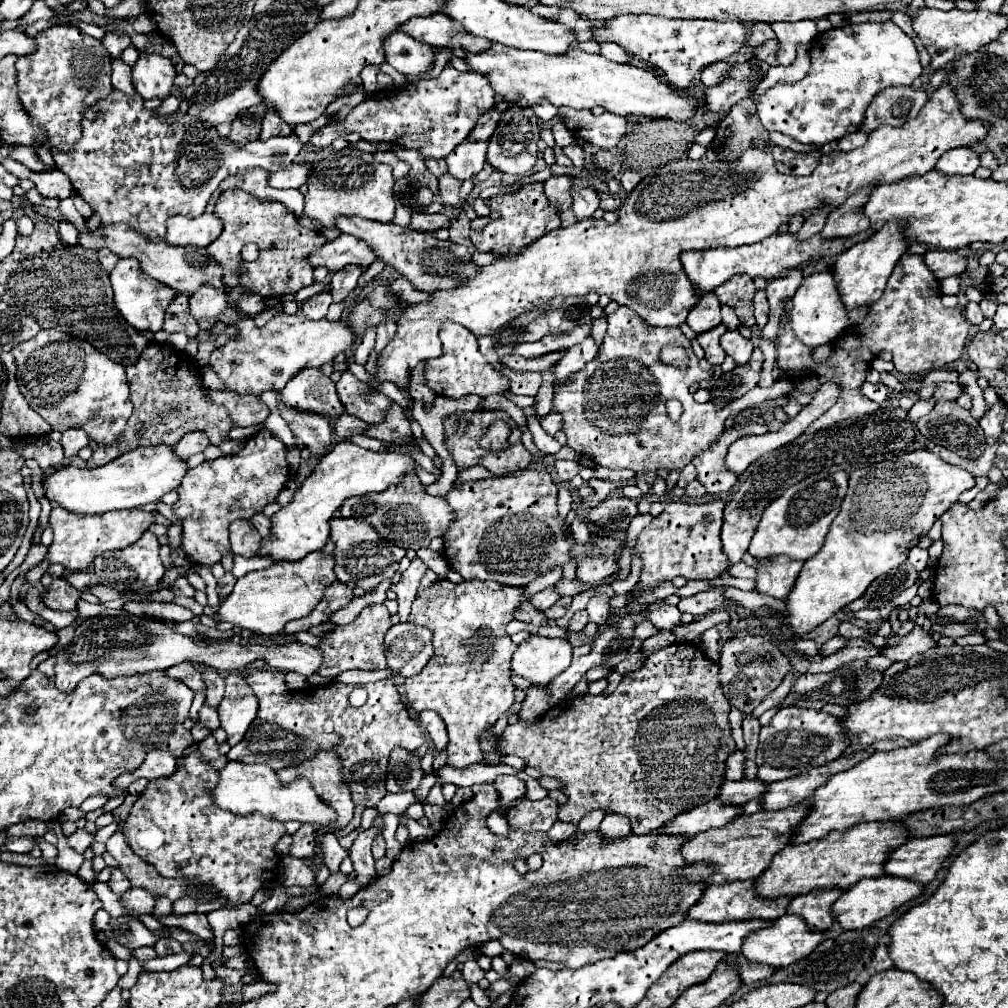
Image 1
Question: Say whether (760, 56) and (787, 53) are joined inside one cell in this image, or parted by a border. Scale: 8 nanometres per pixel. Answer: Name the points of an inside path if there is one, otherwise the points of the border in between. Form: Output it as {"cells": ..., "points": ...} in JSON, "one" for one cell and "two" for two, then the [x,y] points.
{"cells":"two","points":[[775,39],[779,41],[779,50],[776,57],[778,59],[778,62],[781,64],[781,68]]}

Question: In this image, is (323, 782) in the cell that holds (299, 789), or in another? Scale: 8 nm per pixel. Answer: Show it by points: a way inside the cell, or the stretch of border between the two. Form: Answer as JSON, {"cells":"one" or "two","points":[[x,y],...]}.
{"cells":"two","points":[[277,773],[278,778],[282,782],[287,783],[301,777],[308,778],[314,790],[320,795],[320,798],[335,810],[337,814],[336,820]]}

